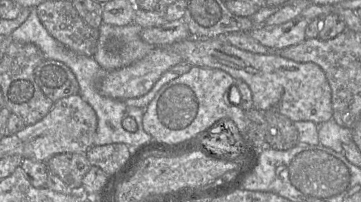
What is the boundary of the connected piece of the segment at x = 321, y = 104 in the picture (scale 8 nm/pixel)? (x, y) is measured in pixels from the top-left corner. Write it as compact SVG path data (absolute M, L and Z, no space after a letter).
M224 37L188 38L168 46L191 66L221 69L245 82L252 93L253 107L272 111L292 122L311 121L320 125L333 117L331 88L324 71L315 63L299 63L277 54L258 54L234 47Z

